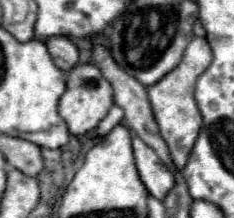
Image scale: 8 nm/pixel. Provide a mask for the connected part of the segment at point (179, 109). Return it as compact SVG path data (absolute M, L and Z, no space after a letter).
M194 37L184 53L182 63L174 71L170 71L164 79L160 79L154 87L148 87L156 125L160 129L162 139L168 145L168 151L170 151L170 157L172 157L172 163L176 169L184 169L186 159L188 159L188 155L194 147L194 141L198 137L198 131L202 127L202 115L194 103L194 87L196 87L196 79L210 65L210 59L212 59L212 55L210 55L210 45L206 43L206 39Z

